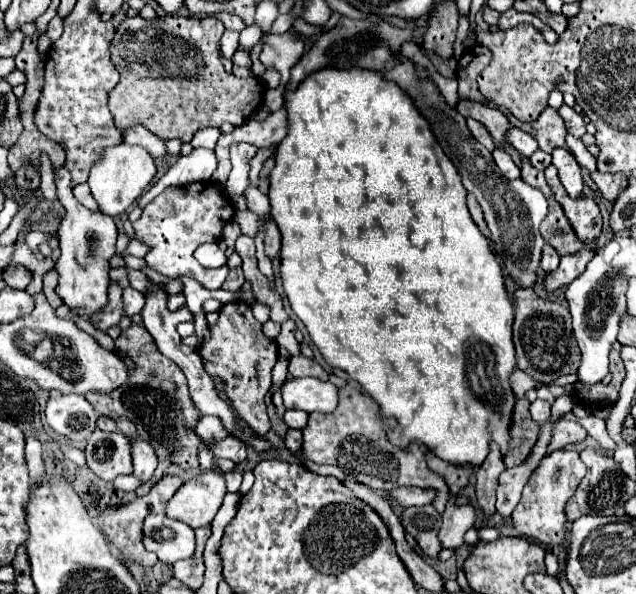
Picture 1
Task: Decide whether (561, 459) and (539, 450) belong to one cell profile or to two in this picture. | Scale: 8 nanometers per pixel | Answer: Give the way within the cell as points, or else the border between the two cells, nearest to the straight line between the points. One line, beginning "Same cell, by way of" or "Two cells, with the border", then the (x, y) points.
Two cells, with the border (510, 518), (517, 504), (521, 501), (522, 491), (527, 485), (529, 478), (548, 453)

